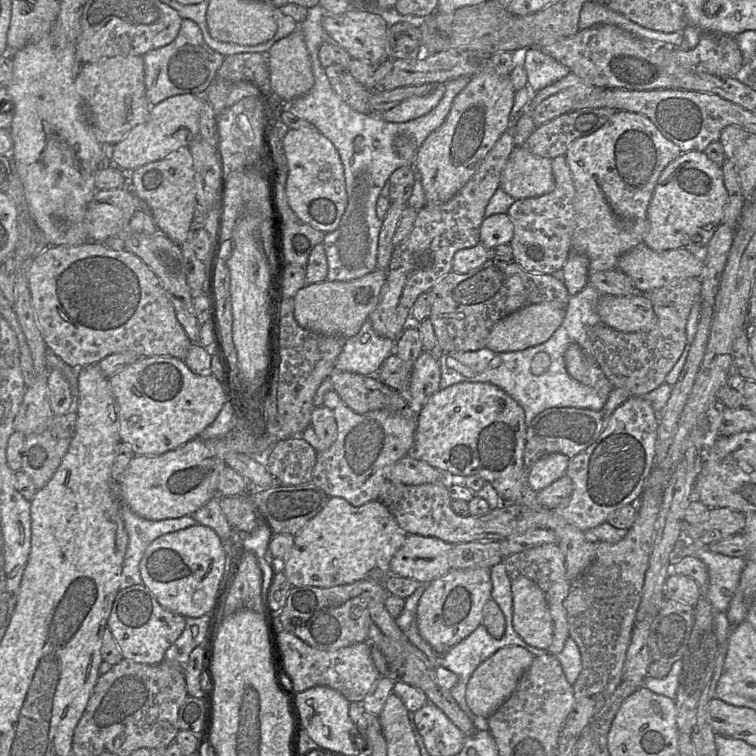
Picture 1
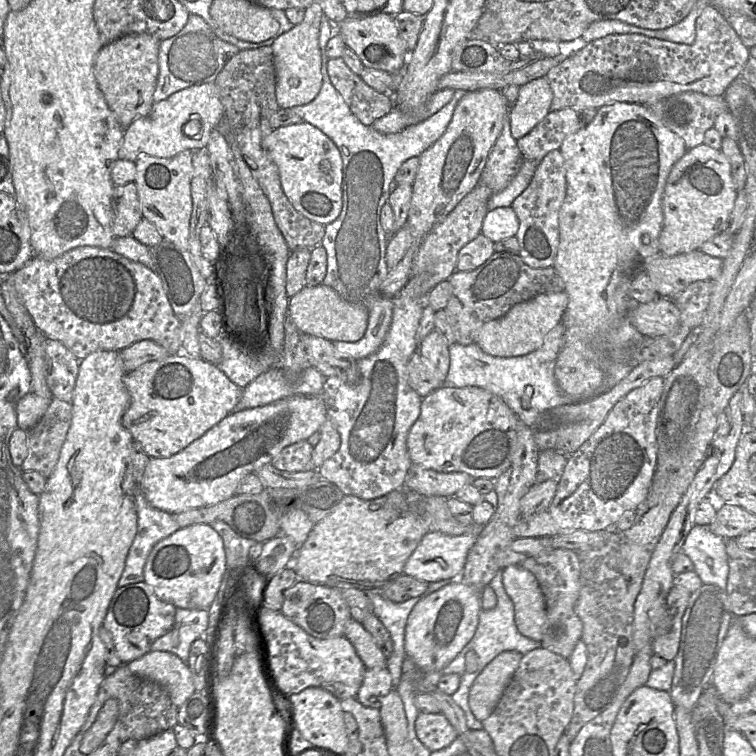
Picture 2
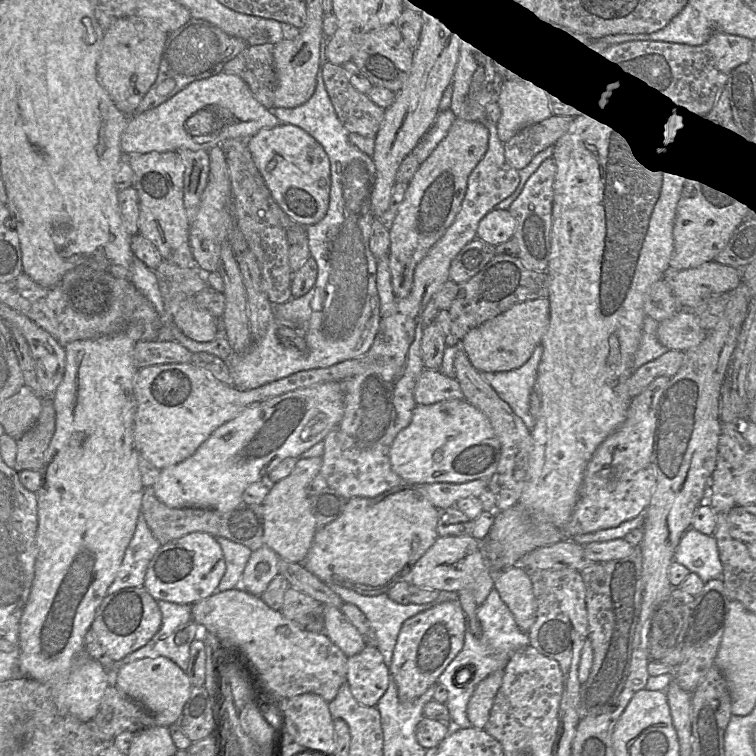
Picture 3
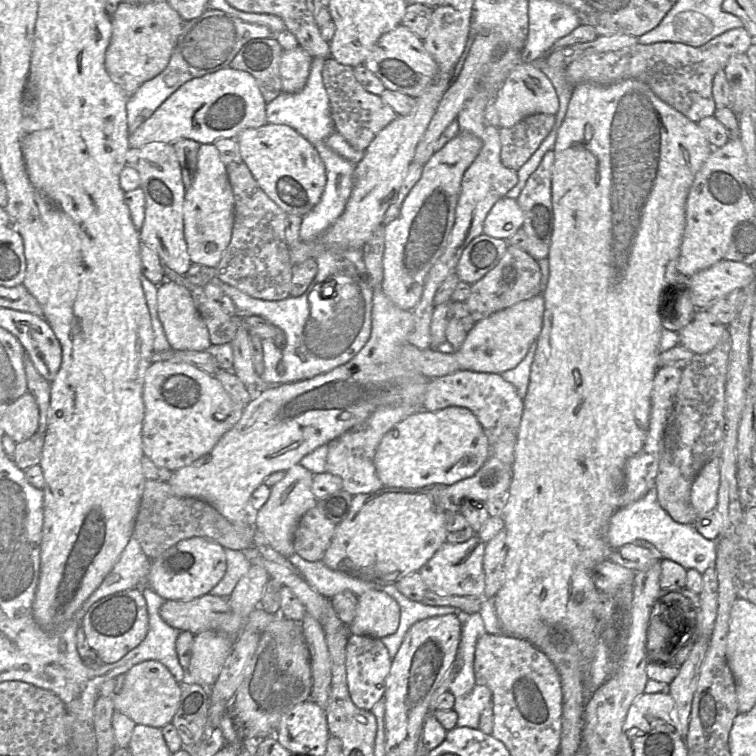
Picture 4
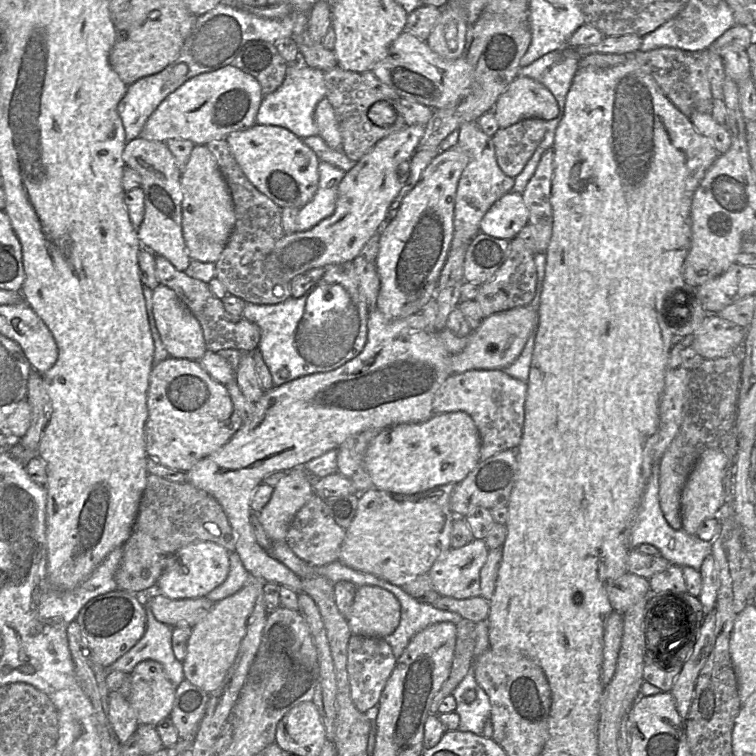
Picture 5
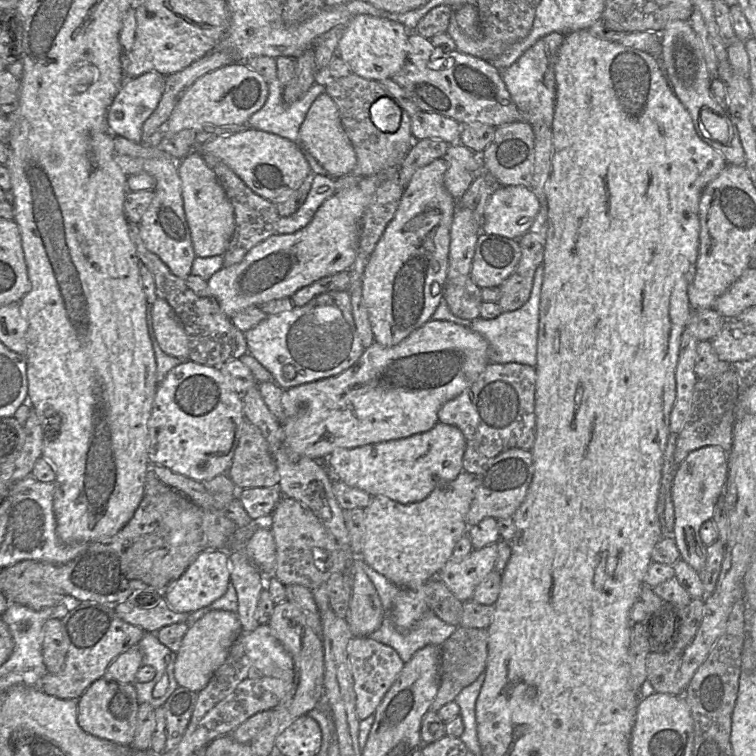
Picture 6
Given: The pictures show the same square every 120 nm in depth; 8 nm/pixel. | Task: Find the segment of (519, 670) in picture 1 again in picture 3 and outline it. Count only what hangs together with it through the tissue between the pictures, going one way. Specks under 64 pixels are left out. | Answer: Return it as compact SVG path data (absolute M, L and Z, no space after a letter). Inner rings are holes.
M497 670L484 678L475 688L467 706L467 717L474 728L484 730L503 676L504 671Z

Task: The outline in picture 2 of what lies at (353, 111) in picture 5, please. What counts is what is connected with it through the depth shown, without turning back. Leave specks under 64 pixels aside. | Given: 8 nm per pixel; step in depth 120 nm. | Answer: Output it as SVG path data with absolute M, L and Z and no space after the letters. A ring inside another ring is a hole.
M341 57L329 59L327 69L332 85L363 125L370 126L395 108L392 95L368 86Z

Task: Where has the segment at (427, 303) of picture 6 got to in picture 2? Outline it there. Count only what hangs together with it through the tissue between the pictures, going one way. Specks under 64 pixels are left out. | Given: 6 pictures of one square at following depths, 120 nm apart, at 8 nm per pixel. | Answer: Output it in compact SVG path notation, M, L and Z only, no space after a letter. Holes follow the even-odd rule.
M487 88L466 92L457 104L446 131L419 156L407 218L411 242L402 260L389 270L382 283L382 296L392 299L406 285L423 237L480 183L488 154L502 131L509 109L510 105L500 90Z

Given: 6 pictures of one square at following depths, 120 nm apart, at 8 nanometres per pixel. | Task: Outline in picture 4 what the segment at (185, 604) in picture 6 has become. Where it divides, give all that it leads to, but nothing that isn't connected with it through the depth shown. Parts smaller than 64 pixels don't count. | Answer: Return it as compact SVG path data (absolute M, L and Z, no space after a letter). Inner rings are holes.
M203 537L181 540L155 559L151 565L146 585L166 600L190 601L210 593L227 570L225 549Z

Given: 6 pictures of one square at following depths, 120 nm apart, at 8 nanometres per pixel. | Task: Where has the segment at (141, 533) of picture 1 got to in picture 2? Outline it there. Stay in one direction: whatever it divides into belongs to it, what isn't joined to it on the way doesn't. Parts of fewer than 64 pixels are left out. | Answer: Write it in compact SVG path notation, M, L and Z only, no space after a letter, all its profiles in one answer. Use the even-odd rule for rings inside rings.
M136 486L137 531L129 548L118 588L144 582L144 567L153 547L180 529L174 515L154 508Z

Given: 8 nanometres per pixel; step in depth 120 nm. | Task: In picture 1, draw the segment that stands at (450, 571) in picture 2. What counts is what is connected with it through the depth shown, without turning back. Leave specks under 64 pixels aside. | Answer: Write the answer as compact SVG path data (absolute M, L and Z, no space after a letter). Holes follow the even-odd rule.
M407 534L404 543L390 560L391 574L420 583L432 582L451 569L448 556L452 546L436 537Z

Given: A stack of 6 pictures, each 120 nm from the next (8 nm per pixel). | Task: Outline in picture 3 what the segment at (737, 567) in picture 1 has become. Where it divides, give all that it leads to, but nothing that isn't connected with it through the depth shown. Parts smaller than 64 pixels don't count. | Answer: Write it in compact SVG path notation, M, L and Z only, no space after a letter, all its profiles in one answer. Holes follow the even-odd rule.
M690 527L680 538L673 559L697 574L703 583L713 579L722 580L723 567L713 535L703 534Z

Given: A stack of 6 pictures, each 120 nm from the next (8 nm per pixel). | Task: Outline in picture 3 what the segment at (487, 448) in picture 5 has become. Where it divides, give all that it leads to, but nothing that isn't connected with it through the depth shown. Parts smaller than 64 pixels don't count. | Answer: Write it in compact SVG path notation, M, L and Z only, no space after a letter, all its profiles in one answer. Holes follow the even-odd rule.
M424 369L414 388L417 405L430 405L444 400L464 399L460 384L440 370Z

